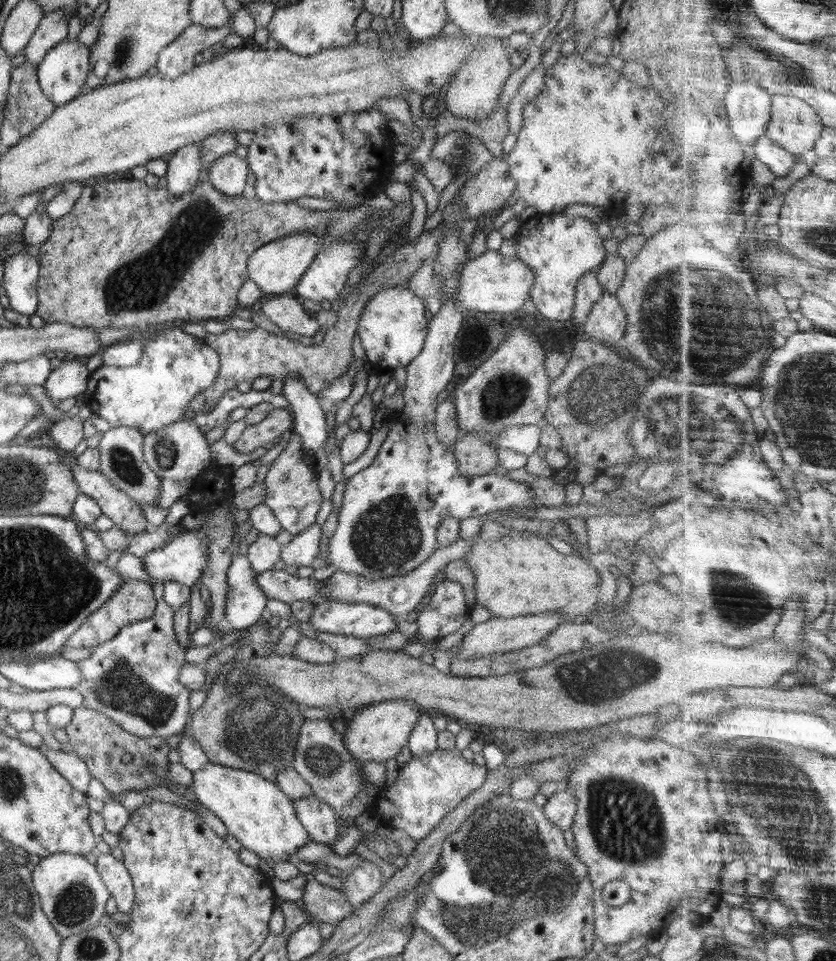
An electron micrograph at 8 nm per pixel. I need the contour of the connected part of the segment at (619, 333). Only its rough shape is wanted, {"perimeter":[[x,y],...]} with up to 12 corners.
{"perimeter":[[605,292],[580,330],[621,350],[627,318],[616,296]]}

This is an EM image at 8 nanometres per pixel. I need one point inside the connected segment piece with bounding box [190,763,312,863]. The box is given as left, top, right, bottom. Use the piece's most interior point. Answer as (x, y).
(255, 811)

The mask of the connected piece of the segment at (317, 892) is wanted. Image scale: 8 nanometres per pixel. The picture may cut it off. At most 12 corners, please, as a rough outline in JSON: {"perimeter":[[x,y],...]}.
{"perimeter":[[307,880],[300,900],[336,926],[355,909],[344,892]]}

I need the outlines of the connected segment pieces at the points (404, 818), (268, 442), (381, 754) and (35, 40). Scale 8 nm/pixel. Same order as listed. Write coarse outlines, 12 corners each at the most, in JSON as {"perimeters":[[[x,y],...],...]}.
{"perimeters":[[[456,748],[414,755],[379,790],[378,824],[419,843],[485,766]],[[276,408],[258,424],[247,426],[233,443],[250,453],[270,447],[291,431],[288,408]],[[378,703],[345,718],[348,753],[386,763],[408,745],[424,711]],[[45,14],[30,42],[26,60],[35,67],[47,50],[66,39],[69,18]]]}

